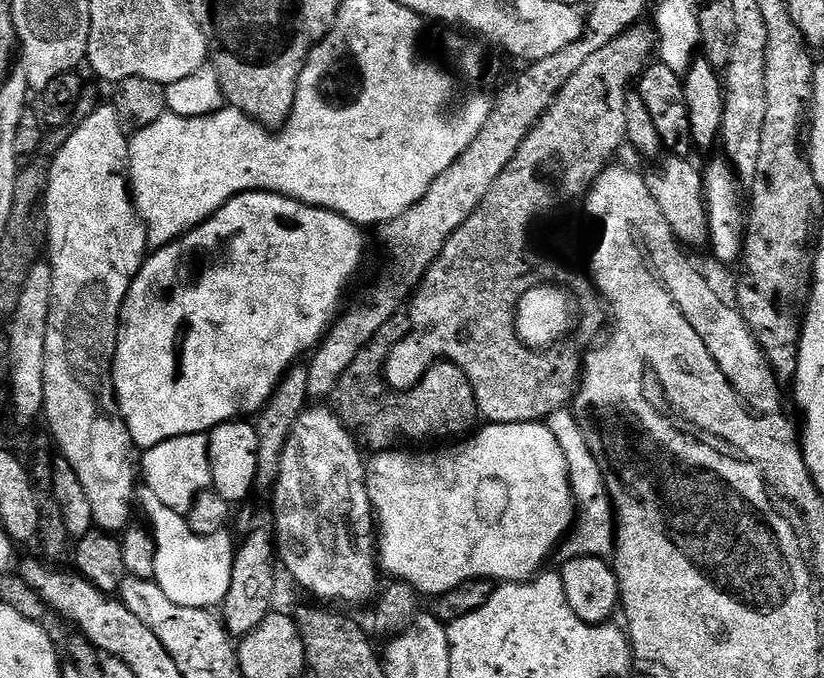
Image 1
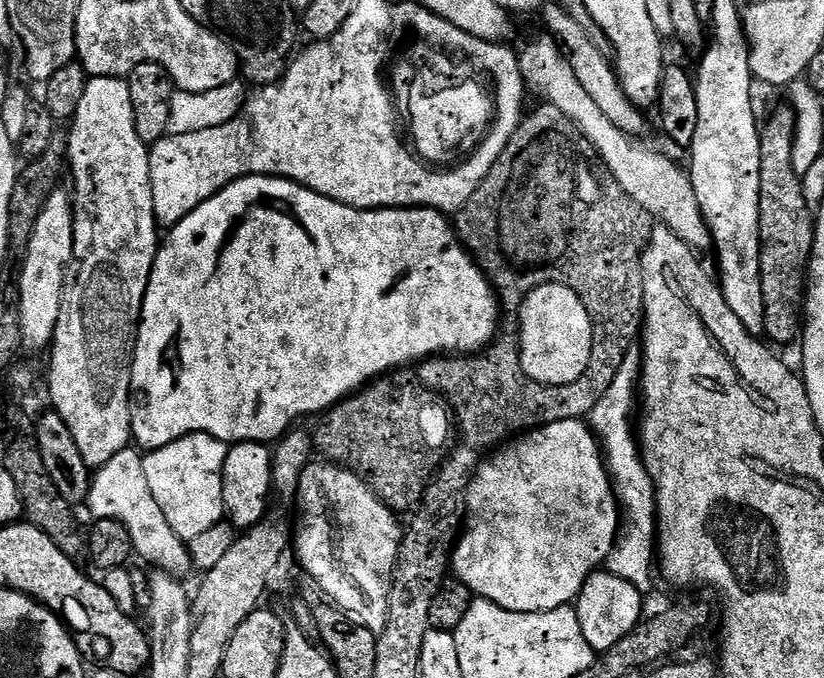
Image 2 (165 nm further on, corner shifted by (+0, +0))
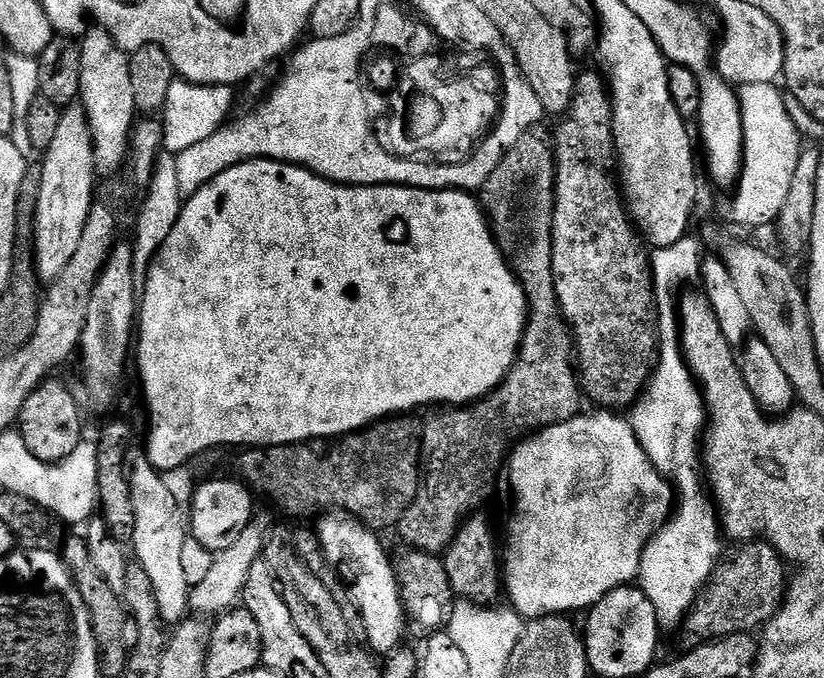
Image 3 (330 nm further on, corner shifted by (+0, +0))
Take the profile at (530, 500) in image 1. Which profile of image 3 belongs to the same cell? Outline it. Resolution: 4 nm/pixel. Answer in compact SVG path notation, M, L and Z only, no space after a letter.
M596 410L593 416L581 414L573 420L543 428L513 447L506 460L506 480L512 487L512 517L508 520L508 549L502 552L502 584L509 596L511 607L525 618L539 618L557 614L573 614L579 608L591 609L606 594L616 588L631 585L640 575L640 563L646 546L656 533L672 518L674 511L674 489L669 480L659 472L638 442L631 423L623 415L612 410Z

